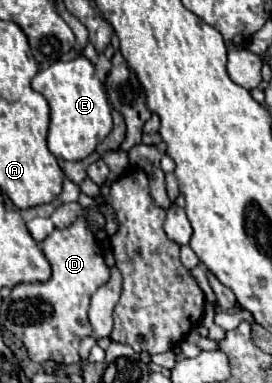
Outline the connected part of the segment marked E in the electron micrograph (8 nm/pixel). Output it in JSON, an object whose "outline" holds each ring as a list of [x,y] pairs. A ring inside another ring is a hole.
{"outline":[[[85,56],[51,64],[49,68],[37,72],[31,86],[35,92],[45,96],[51,108],[47,148],[55,158],[83,160],[91,152],[95,152],[97,144],[111,132],[111,108],[107,104],[103,84],[95,74],[95,66]]]}

